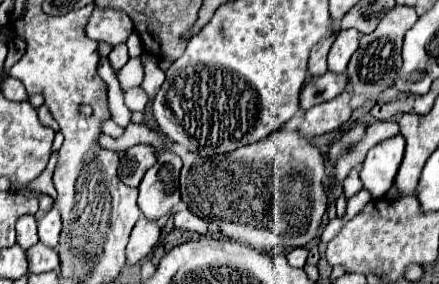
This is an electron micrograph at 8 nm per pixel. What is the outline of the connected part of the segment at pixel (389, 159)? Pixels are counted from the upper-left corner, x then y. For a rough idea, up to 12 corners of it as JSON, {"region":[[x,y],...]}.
{"region":[[398,134],[368,150],[360,180],[374,200],[392,186],[404,158]]}

